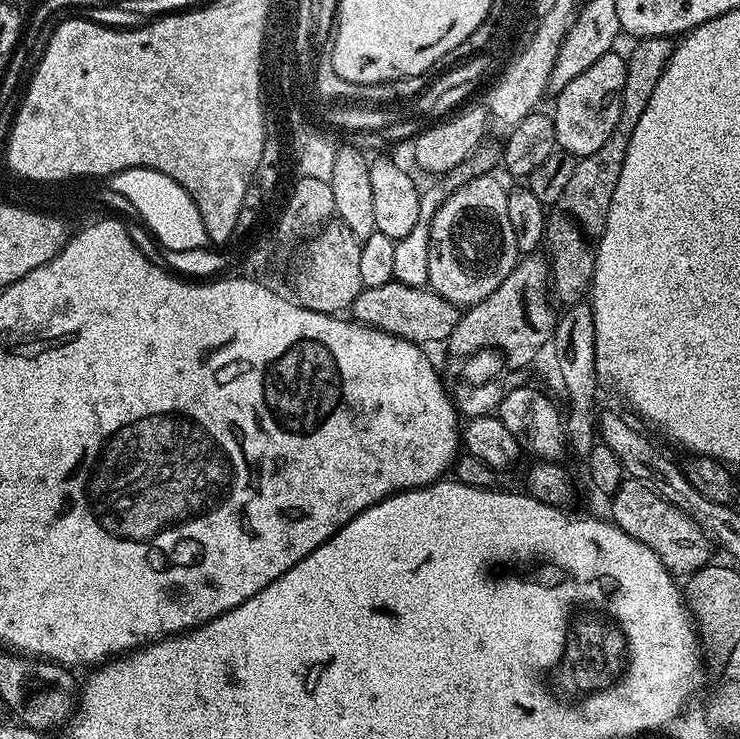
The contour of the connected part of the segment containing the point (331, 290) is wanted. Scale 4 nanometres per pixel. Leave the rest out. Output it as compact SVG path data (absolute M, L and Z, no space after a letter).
M341 222L327 223L316 235L307 241L310 262L304 268L299 281L300 296L304 297L305 308L327 316L349 311L364 287L362 274L358 270L358 254L361 241Z

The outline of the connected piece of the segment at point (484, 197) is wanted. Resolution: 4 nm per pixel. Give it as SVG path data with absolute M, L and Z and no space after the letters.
M485 174L463 181L442 202L430 226L427 287L460 310L490 298L518 261L514 226L510 226L510 210L506 210L508 188L494 177Z

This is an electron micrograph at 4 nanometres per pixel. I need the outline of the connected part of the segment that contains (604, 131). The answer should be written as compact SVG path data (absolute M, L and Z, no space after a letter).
M613 50L602 54L589 68L580 73L559 89L560 97L556 100L556 112L552 123L556 127L556 142L561 149L579 158L586 154L594 154L610 138L614 122L620 117L620 95L626 82L628 65L625 57Z

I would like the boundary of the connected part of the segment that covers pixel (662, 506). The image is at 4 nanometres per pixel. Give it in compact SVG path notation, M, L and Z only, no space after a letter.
M624 478L615 493L610 496L612 502L611 519L630 538L650 546L654 554L668 571L673 574L691 574L703 568L713 559L710 541L705 532L699 528L682 510L670 506L653 488L631 478Z

